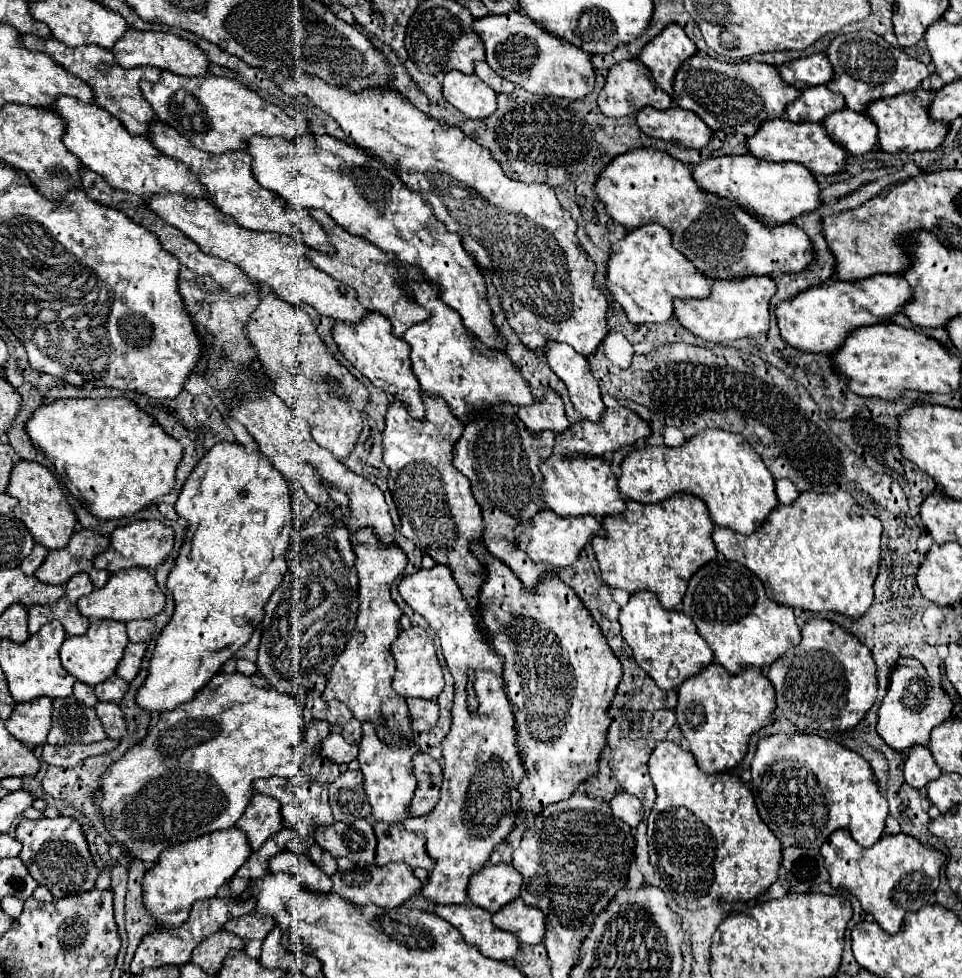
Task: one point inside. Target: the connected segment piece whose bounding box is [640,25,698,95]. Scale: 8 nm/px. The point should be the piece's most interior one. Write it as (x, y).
(664, 54)

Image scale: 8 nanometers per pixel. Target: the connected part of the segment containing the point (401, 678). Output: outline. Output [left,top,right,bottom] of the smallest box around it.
[392,627,444,699]

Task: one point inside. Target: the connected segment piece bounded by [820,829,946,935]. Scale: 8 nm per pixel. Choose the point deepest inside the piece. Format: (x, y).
(896, 875)

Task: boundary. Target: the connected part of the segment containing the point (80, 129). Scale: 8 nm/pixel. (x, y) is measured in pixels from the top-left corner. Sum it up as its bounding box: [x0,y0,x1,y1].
[56,97,206,199]

